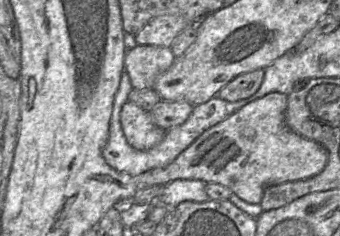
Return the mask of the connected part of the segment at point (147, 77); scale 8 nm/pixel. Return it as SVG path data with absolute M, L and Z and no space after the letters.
M137 45L125 54L124 71L133 89L152 89L160 75L175 61L170 47Z

